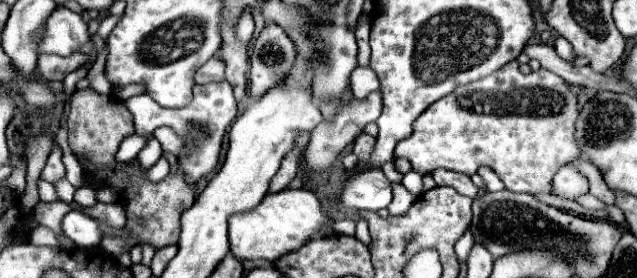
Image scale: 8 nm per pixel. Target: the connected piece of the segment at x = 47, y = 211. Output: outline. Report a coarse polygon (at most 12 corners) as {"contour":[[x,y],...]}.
{"contour":[[38,202],[32,208],[34,220],[52,228],[64,249],[74,248],[62,234],[60,220],[76,202]]}

